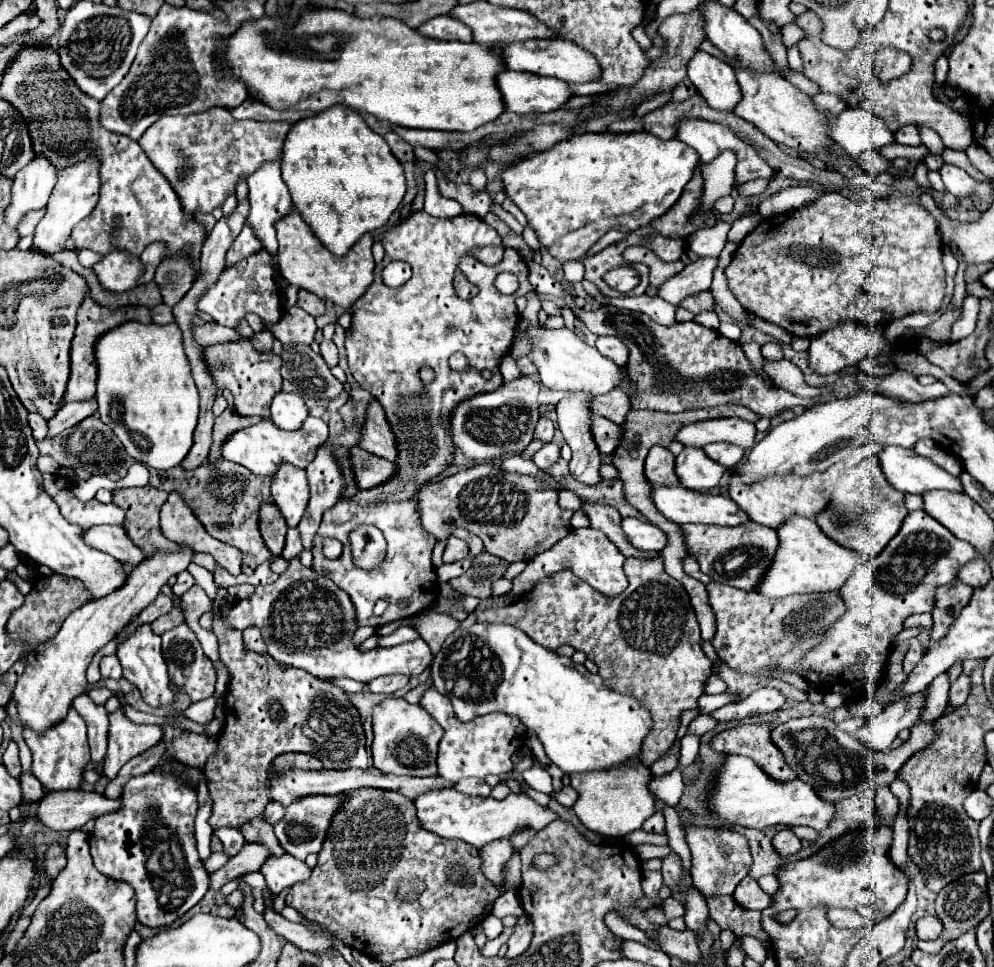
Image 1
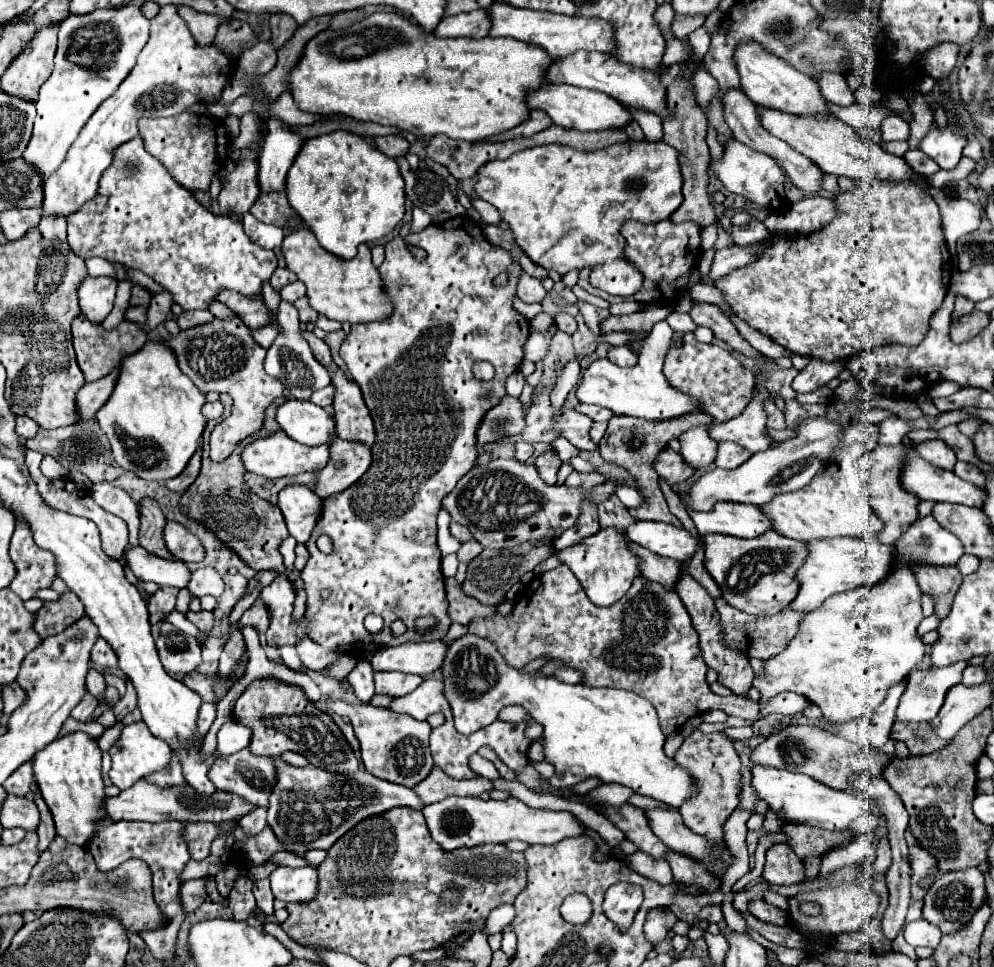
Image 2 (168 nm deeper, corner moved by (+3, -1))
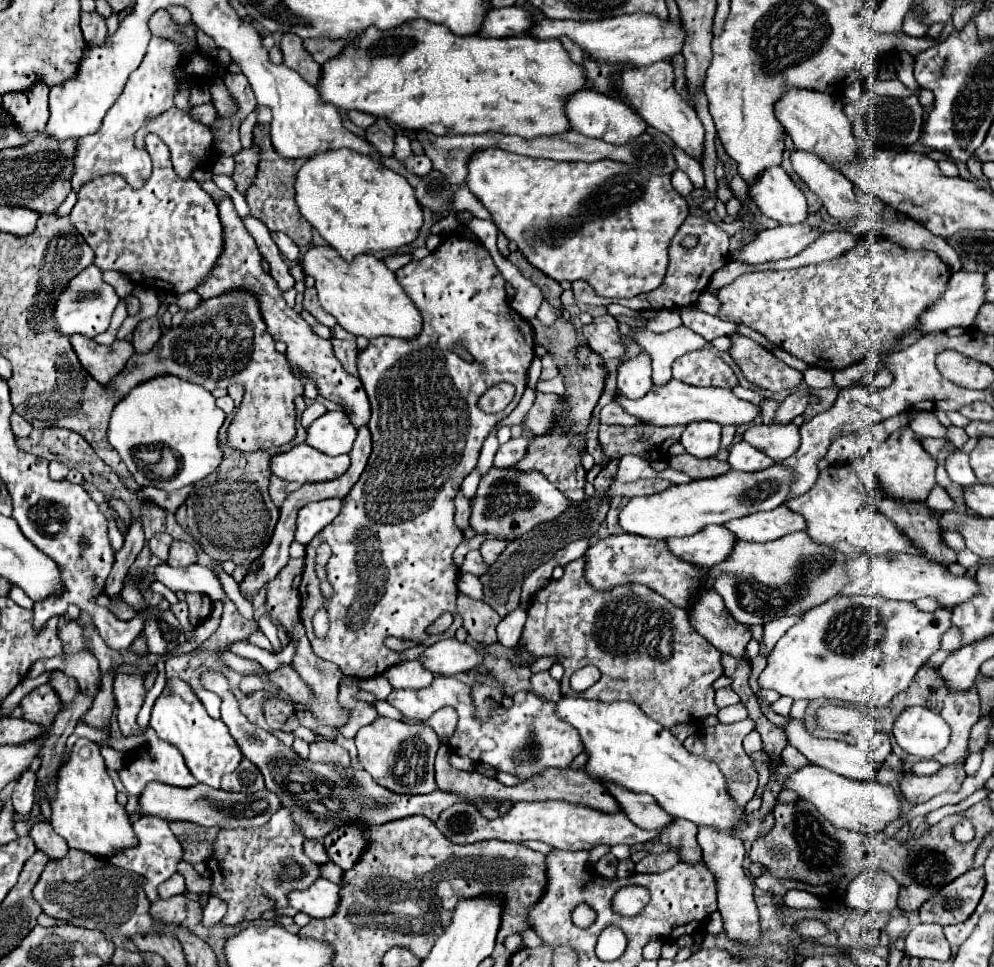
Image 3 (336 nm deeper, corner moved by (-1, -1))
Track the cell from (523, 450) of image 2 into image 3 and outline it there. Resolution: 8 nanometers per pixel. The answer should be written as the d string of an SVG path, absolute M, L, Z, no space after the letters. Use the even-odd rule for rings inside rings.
M524 437L510 439L506 445L500 445L500 449L496 451L494 465L496 467L512 467L526 457L526 449L528 449L528 441Z

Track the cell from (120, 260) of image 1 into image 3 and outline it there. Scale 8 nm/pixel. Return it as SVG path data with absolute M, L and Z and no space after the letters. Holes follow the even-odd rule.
M96 265L86 267L82 273L78 273L68 289L58 297L56 303L56 319L58 319L58 327L60 333L66 335L74 335L74 333L82 333L86 337L96 337L100 333L104 333L110 325L110 317L118 305L118 295L114 291L112 285L102 281L102 271Z

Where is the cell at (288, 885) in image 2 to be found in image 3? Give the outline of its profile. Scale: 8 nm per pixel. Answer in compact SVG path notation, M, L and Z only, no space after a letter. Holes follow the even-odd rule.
M318 877L308 889L290 891L288 899L296 911L302 911L310 917L330 917L338 907L338 885Z

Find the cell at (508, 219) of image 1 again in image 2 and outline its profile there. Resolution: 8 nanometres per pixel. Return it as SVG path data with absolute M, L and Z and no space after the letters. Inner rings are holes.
M472 197L472 205L478 209L478 213L482 215L482 221L488 223L488 225L498 225L500 223L500 215L496 211L494 205L482 201L480 197Z

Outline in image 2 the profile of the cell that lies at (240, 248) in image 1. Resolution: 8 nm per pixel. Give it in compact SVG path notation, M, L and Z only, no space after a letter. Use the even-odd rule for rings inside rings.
M252 213L244 215L246 217L246 227L244 227L244 233L250 237L250 241L258 243L260 247L266 247L266 249L276 249L282 245L282 239L284 239L284 229L276 227L276 225L264 225L260 223L258 219L254 219Z

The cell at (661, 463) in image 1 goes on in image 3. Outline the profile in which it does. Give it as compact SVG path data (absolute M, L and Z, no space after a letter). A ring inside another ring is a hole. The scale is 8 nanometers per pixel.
M688 453L684 455L674 455L668 459L668 467L686 473L692 479L706 479L706 477L716 477L726 473L730 467L726 461L718 459L696 459Z

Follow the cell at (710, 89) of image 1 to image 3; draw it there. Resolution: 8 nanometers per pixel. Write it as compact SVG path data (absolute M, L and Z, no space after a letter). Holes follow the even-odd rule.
M794 149L790 151L790 163L796 175L806 183L806 187L818 195L832 217L848 219L860 213L860 205L856 203L852 183L836 169L826 165L818 155L810 155L810 151Z

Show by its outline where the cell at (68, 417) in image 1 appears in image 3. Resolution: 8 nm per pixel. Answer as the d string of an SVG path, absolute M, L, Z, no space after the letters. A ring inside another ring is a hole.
M232 291L232 293L220 295L220 297L202 301L200 307L196 307L194 311L190 311L186 315L182 325L166 331L148 353L132 355L130 361L126 363L126 367L108 385L104 385L104 389L108 393L126 395L138 383L152 379L154 375L164 375L164 373L180 375L182 379L186 379L190 383L198 383L198 385L206 387L208 391L214 391L216 387L228 387L232 383L244 385L244 399L242 399L240 411L236 413L236 417L232 419L232 423L228 427L228 447L234 451L256 451L256 449L280 447L282 443L288 443L296 435L294 397L302 395L304 387L290 373L286 355L280 355L274 349L274 339L266 331L266 325L262 323L262 317L258 315L258 303L250 293Z

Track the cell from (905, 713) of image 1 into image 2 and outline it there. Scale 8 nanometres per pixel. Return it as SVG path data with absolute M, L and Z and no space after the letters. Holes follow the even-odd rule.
M968 661L952 663L950 667L912 671L908 687L898 705L898 721L930 721L940 711L946 691L962 681L962 671Z

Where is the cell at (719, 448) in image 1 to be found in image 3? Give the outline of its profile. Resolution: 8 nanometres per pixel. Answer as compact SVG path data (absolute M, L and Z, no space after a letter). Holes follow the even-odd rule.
M736 441L730 447L730 455L728 455L728 465L730 469L736 471L760 471L764 467L770 467L774 461L764 455L762 451L754 449L752 445L744 443L744 441Z

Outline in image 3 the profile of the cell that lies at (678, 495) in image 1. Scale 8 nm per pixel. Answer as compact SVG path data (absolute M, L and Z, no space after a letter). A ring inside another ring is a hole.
M782 505L768 513L754 513L732 519L724 523L724 527L742 541L768 543L780 539L782 535L802 531L806 527L806 521L802 521L798 513L792 513L786 505Z

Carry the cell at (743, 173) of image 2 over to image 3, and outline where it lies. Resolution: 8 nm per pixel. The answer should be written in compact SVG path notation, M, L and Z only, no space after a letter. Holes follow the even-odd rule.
M768 167L752 183L748 197L756 207L778 223L802 223L806 219L806 197L782 167Z

